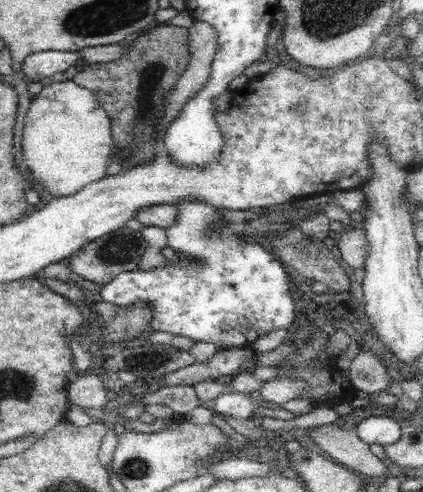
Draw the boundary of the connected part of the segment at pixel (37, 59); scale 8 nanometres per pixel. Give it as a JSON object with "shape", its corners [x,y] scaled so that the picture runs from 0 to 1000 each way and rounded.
{"shape":[[[109,102],[73,110],[54,126],[54,150],[64,167],[97,163],[135,146],[154,148],[163,136],[180,134],[182,126],[196,126],[187,104]]]}

